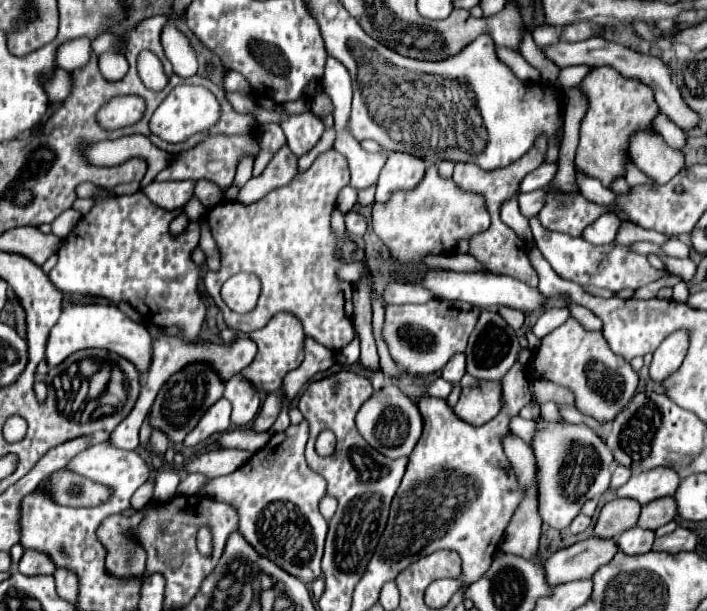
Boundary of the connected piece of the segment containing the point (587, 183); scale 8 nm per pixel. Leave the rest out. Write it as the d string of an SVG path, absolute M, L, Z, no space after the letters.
M577 173L577 185L581 189L581 195L585 195L585 199L593 203L609 203L611 199L615 199L615 193L611 189L605 189L597 179L583 173Z

